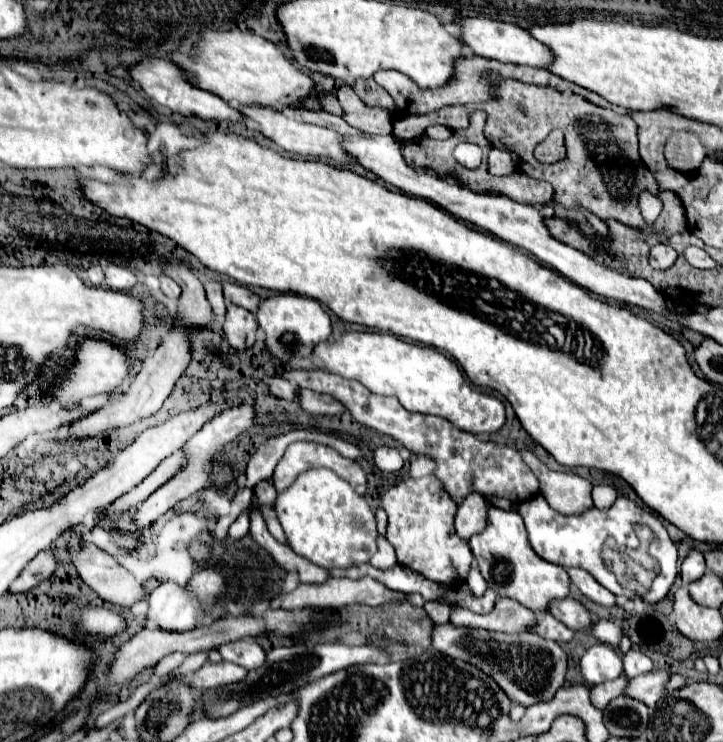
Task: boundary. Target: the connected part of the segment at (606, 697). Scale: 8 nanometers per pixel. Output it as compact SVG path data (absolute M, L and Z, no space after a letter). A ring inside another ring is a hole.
M621 675L621 677L617 677L617 679L613 679L613 681L605 681L605 683L601 683L601 685L595 685L593 689L591 689L591 699L595 701L595 705L601 709L603 705L607 705L607 701L611 701L613 697L619 697L619 695L623 695L623 691L625 691L625 687L629 685L629 677L627 675Z

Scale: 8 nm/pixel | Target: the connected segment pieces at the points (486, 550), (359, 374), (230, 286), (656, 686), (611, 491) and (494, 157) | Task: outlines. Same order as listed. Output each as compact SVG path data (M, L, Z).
M487 507L487 527L469 539L477 567L495 593L511 597L531 611L547 611L551 599L569 595L569 575L561 565L543 561L529 545L523 519L517 511Z
M347 331L339 339L319 343L311 357L317 367L327 373L355 379L377 395L397 397L399 403L411 413L443 417L467 433L489 435L499 431L505 423L503 403L493 395L471 389L457 363L431 347L407 343L389 333Z
M223 283L223 293L225 293L225 299L229 299L231 303L255 313L257 307L259 307L259 295L253 293L249 287L243 287L243 285L237 285L237 283Z
M653 669L645 675L639 675L631 681L625 695L635 697L635 699L643 701L645 705L653 707L667 693L667 683L669 683L671 675L673 675L673 671L667 671L667 669Z
M595 485L593 487L593 505L597 509L609 509L613 505L613 501L617 499L617 489L611 485Z
M493 148L488 157L489 172L493 176L507 176L516 170L515 161L508 151Z

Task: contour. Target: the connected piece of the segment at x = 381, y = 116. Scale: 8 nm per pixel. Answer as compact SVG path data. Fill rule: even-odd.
M349 83L341 85L337 89L337 97L343 105L345 111L345 121L363 131L363 133L375 133L375 135L391 135L393 129L393 119L395 115L389 115L387 111L381 109L371 109L361 103L361 99L355 95L353 87Z

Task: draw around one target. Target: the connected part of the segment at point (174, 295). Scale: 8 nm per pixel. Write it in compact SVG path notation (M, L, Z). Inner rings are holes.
M163 277L161 291L163 291L163 293L169 297L169 299L173 299L173 301L177 301L177 299L179 299L179 295L181 295L179 285L177 285L173 279L169 279L169 277Z

